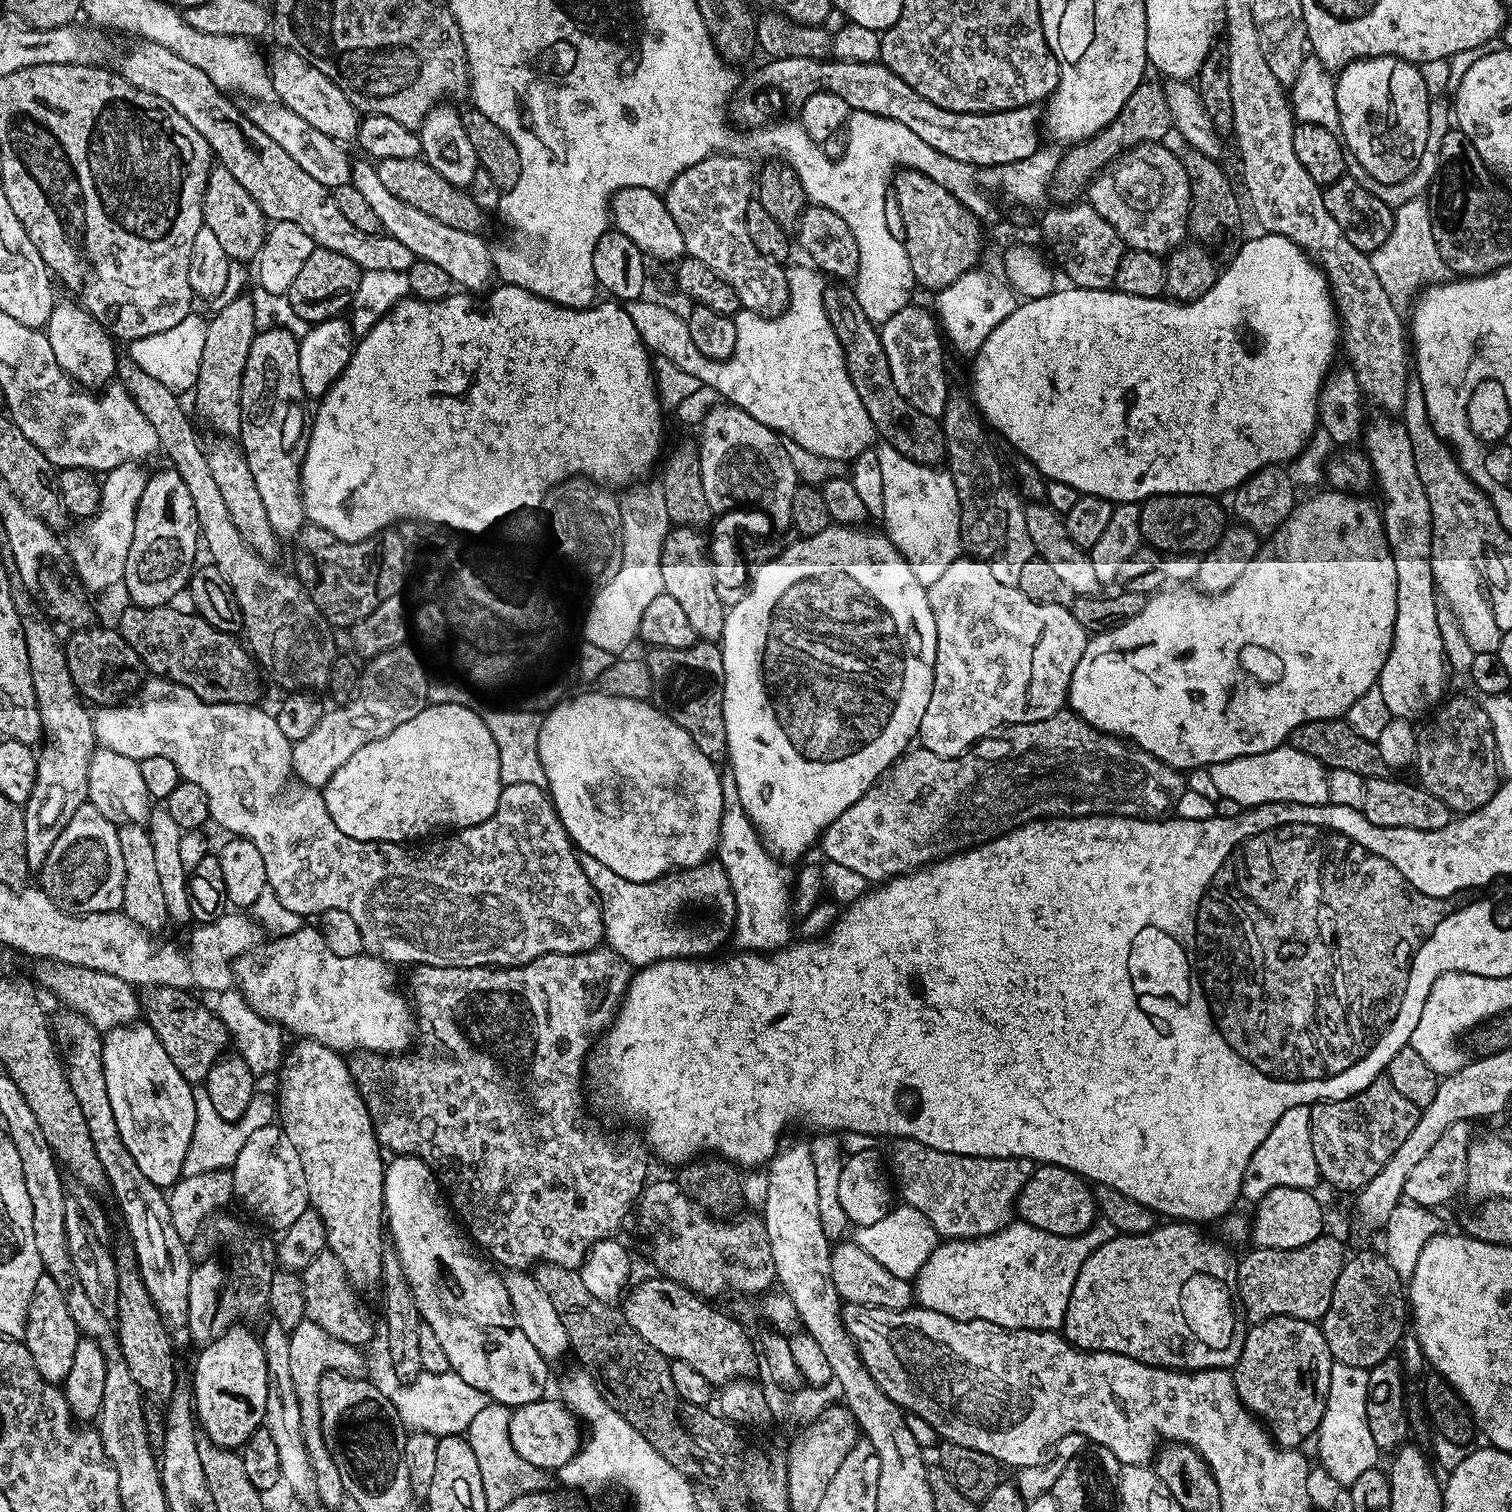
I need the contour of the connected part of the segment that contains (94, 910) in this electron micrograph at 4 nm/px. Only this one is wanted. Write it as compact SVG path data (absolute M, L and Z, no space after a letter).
M92 804L74 810L74 818L66 822L62 834L44 865L38 869L39 887L51 898L54 906L75 916L114 912L123 909L126 866L122 863L122 846L118 846L117 825L107 820Z

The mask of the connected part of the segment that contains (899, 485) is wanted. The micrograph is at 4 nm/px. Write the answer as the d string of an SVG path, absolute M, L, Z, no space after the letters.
M891 443L875 449L876 468L880 471L880 504L884 507L883 531L888 541L910 562L918 582L926 586L938 582L950 562L961 559L960 507L952 475L943 467L919 464L906 458Z

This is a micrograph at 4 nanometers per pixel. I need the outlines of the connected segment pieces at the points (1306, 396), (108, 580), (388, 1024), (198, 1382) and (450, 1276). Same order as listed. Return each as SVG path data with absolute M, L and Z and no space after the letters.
M1259 234L1236 252L1228 269L1217 275L1214 286L1197 300L1179 301L1171 298L1138 298L1107 288L1057 287L1050 295L1025 299L994 330L990 338L971 357L972 388L970 397L985 425L1006 439L1013 448L1033 463L1048 480L1066 482L1086 496L1101 496L1113 505L1143 502L1150 496L1198 494L1223 497L1236 491L1257 472L1271 464L1287 465L1303 451L1304 445L1318 427L1316 403L1320 388L1334 367L1332 359L1342 340L1342 329L1328 291L1328 279L1320 267L1290 238Z
M129 462L107 472L100 484L100 502L95 512L66 540L66 552L68 548L68 556L72 559L71 571L89 593L112 588L115 584L117 587L123 581L126 554L130 554L130 542L134 538L136 506L149 478L149 473L140 468L143 467L139 463Z
M303 926L288 935L277 935L272 941L273 944L265 943L255 954L245 954L239 956L234 962L234 984L246 1002L257 1016L271 1020L273 1024L279 1026L285 1033L293 1032L293 1037L322 1042L322 1046L332 1048L341 1054L355 1054L361 1050L365 1052L378 1052L381 1054L404 1054L409 1051L408 1043L414 1040L414 1009L409 997L396 989L396 984L392 981L393 969L377 956L361 954L356 957L340 958L334 954L333 950L327 946L326 938L320 932L319 927Z
M235 1326L228 1332L208 1341L199 1349L196 1369L190 1375L194 1413L203 1435L216 1445L233 1450L243 1449L256 1428L264 1423L266 1414L266 1356L257 1333L247 1332L247 1327Z
M396 1154L393 1155L391 1159L387 1161L384 1170L384 1214L386 1217L386 1232L390 1237L391 1247L395 1248L398 1258L402 1262L402 1270L410 1282L412 1293L418 1302L420 1316L423 1318L424 1323L430 1326L430 1330L434 1330L434 1334L438 1334L438 1343L442 1345L442 1350L446 1350L446 1358L450 1358L452 1371L456 1372L464 1381L470 1382L470 1386L478 1386L478 1390L482 1390L487 1394L489 1401L505 1404L510 1409L518 1408L521 1404L529 1404L535 1400L545 1399L546 1392L544 1392L544 1387L548 1384L549 1365L545 1359L540 1356L538 1350L534 1348L533 1343L526 1338L526 1335L519 1328L515 1314L512 1312L511 1302L508 1300L507 1288L504 1285L503 1279L501 1279L499 1275L496 1277L495 1274L476 1257L477 1249L462 1235L461 1225L454 1219L445 1197L442 1195L442 1189L436 1180L436 1175L432 1173L430 1166L426 1166L426 1162L422 1162L422 1158L418 1158L417 1156L401 1156Z

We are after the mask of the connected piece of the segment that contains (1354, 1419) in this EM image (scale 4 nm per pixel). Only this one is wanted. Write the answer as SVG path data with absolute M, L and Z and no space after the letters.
M1333 1363L1330 1370L1330 1391L1326 1398L1326 1410L1316 1438L1318 1456L1327 1474L1339 1487L1349 1488L1359 1475L1379 1465L1379 1448L1371 1437L1366 1421L1366 1391L1369 1382L1367 1371Z

